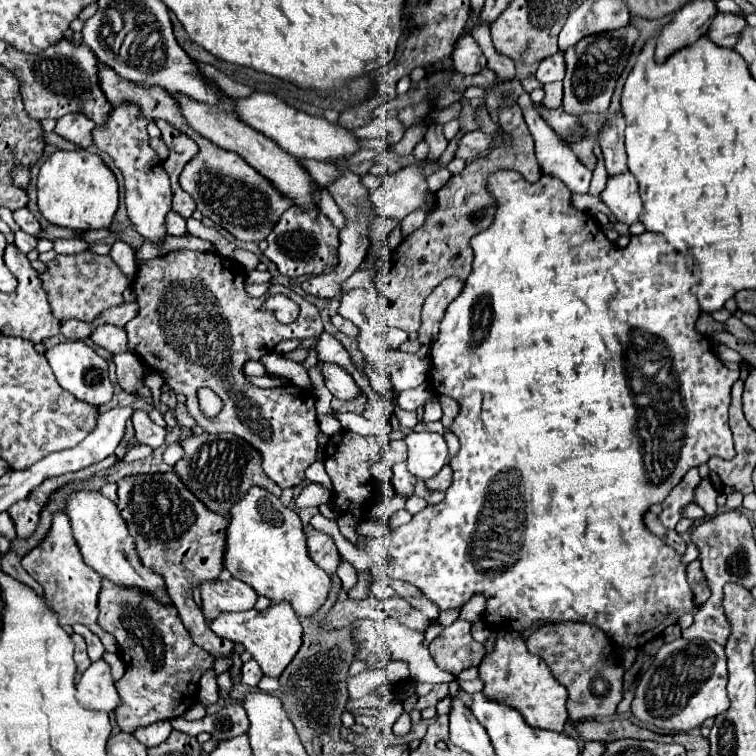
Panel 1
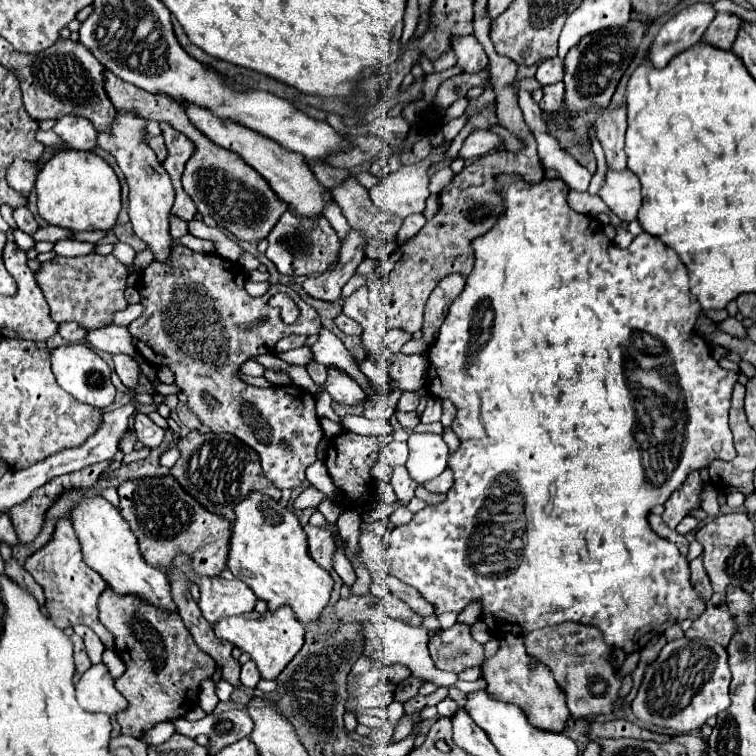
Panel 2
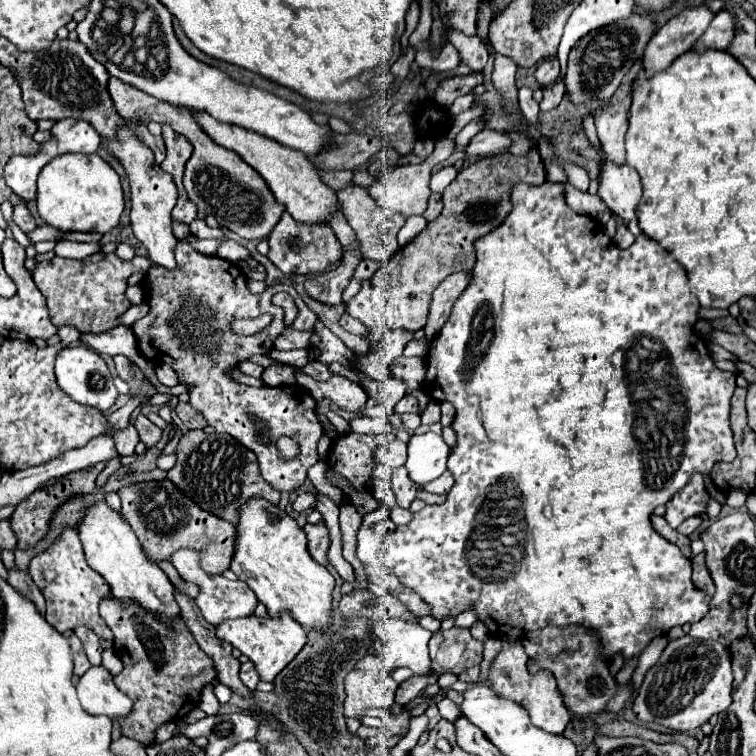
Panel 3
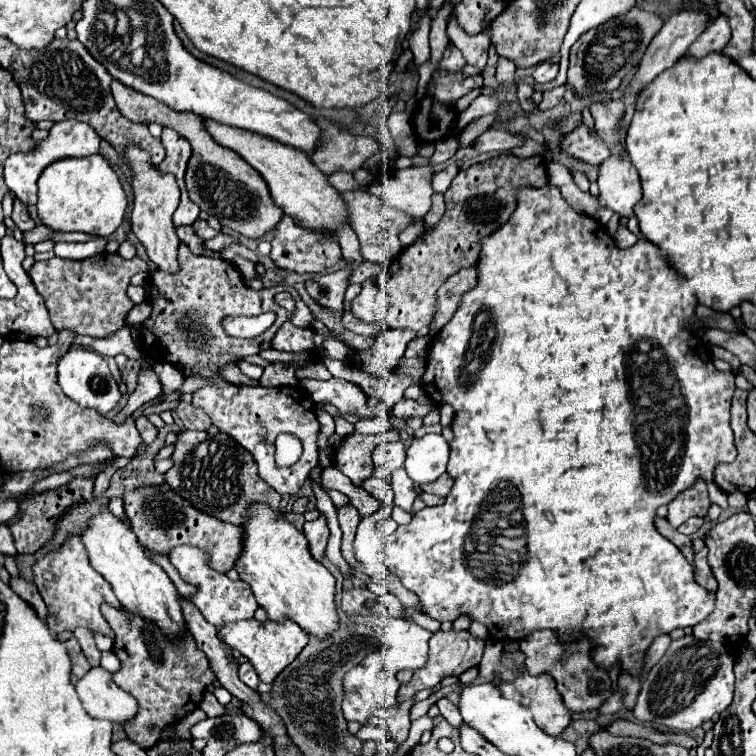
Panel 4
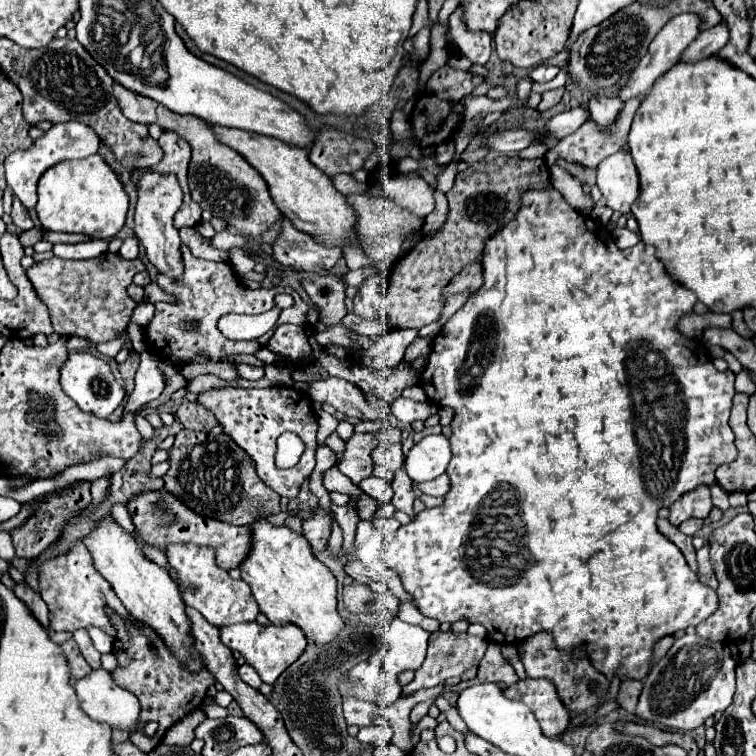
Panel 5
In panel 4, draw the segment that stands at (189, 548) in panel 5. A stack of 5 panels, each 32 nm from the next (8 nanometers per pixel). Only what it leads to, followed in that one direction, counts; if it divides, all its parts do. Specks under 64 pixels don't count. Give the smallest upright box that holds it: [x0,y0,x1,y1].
[168,546,258,628]

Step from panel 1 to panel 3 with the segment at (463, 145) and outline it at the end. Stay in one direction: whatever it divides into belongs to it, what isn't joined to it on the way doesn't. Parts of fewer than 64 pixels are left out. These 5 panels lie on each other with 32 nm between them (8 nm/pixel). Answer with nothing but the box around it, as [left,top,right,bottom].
[466,128,512,156]

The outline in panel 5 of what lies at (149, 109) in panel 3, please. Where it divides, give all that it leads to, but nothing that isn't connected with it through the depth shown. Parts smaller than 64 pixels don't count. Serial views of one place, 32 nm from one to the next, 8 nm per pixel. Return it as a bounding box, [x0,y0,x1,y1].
[114,84,280,236]

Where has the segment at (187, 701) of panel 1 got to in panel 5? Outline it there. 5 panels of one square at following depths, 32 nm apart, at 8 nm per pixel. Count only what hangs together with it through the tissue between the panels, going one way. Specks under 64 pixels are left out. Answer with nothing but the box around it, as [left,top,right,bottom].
[110,612,216,754]

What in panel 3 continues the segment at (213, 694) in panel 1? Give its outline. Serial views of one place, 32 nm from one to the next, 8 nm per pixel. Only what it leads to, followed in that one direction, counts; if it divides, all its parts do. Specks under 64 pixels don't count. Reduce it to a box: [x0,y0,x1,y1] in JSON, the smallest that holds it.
[200,684,220,716]

